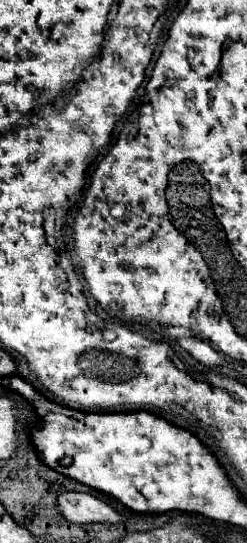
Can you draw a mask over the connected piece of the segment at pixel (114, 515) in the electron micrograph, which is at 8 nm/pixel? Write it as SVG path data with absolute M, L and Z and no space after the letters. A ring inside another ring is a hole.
M64 492L58 496L58 510L68 522L74 524L98 524L98 522L126 522L122 514L118 514L112 506L102 502L100 498L84 492Z

